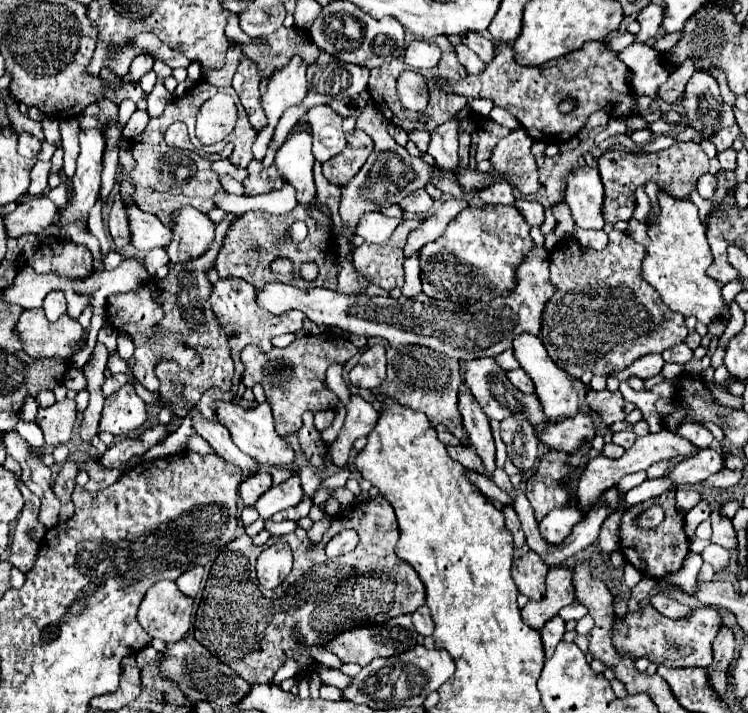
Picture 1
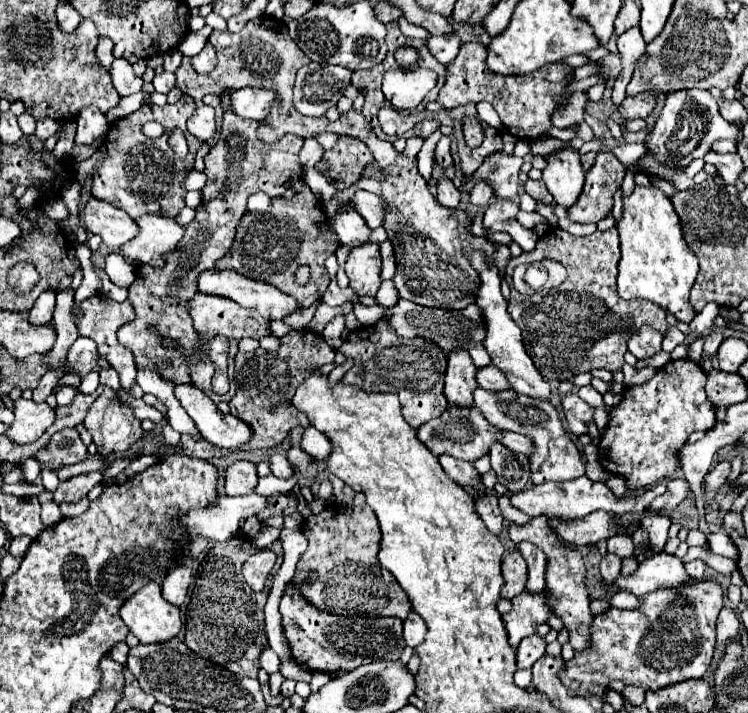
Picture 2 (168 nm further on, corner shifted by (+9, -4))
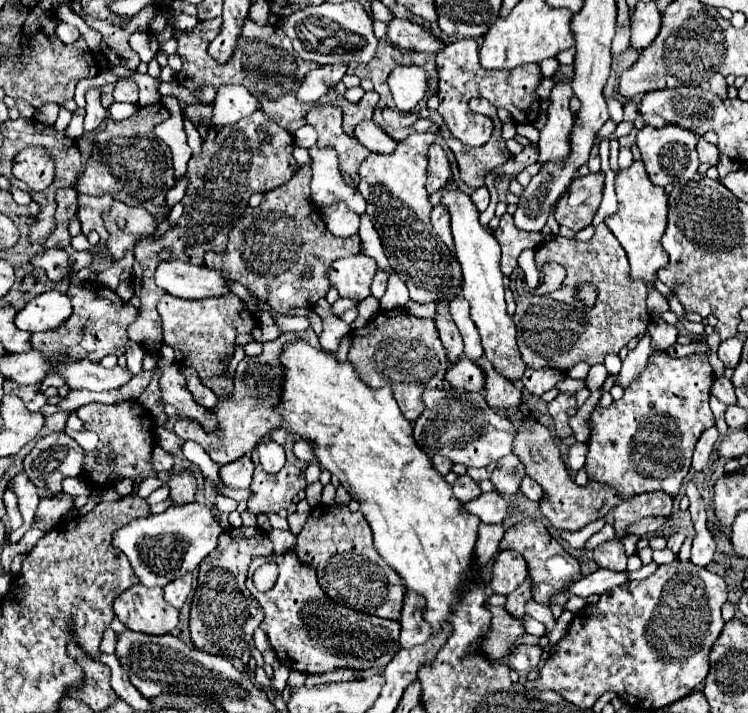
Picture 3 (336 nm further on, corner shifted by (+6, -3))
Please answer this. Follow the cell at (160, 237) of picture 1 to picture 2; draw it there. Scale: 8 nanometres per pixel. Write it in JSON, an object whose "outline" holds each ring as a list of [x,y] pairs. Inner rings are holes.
{"outline":[[[91,198],[85,206],[83,224],[89,232],[99,234],[109,250],[119,250],[139,234],[139,226],[135,226],[127,212],[97,198]]]}

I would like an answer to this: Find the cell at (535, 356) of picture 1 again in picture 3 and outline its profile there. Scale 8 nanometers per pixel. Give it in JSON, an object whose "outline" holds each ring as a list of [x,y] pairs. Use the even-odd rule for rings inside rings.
{"outline":[[[462,189],[444,191],[444,195],[440,197],[440,205],[444,205],[450,215],[456,257],[458,257],[458,263],[462,265],[462,275],[464,275],[462,293],[464,293],[464,299],[470,303],[470,317],[480,331],[484,355],[494,365],[494,369],[498,369],[506,379],[510,381],[520,379],[526,365],[522,363],[520,351],[516,345],[516,325],[512,317],[506,313],[504,285],[502,285],[504,275],[500,271],[500,245],[494,239],[494,235],[488,233],[480,225],[478,211]]]}

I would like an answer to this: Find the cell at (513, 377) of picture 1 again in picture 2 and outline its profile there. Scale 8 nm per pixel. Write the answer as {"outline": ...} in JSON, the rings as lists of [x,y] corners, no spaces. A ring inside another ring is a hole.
{"outline":[[[485,366],[477,372],[477,384],[485,390],[509,390],[511,386],[507,386],[507,378],[503,378],[503,372],[497,366]]]}

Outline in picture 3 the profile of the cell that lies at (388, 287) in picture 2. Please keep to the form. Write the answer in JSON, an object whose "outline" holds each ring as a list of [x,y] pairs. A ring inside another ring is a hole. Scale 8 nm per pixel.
{"outline":[[[366,297],[366,299],[358,305],[358,315],[364,317],[366,321],[370,321],[376,313],[378,313],[378,301],[376,301],[374,297]]]}

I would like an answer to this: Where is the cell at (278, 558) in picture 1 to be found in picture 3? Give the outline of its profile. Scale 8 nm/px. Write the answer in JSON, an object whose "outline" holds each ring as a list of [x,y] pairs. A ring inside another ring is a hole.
{"outline":[[[288,551],[284,555],[274,553],[268,557],[256,557],[250,563],[246,587],[264,609],[264,619],[260,623],[260,629],[268,635],[268,641],[278,661],[282,661],[292,671],[314,675],[314,673],[334,671],[340,667],[384,669],[392,661],[392,657],[400,651],[398,621],[360,613],[344,605],[338,605],[336,601],[330,601],[330,597],[322,593],[322,587],[316,581],[316,569],[312,565],[298,561],[294,551]],[[268,561],[278,563],[280,577],[274,589],[260,593],[252,583],[252,575],[260,565]]]}

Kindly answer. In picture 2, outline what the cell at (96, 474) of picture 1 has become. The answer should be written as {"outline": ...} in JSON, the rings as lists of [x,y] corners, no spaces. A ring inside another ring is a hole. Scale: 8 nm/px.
{"outline":[[[85,496],[81,498],[79,502],[61,502],[61,512],[63,516],[77,516],[77,514],[83,514],[83,510],[91,504],[91,500]]]}

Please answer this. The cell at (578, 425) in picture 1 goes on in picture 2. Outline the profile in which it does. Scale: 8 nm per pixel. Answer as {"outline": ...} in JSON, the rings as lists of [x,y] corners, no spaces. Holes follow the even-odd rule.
{"outline":[[[449,406],[439,418],[429,420],[427,424],[423,424],[417,430],[417,438],[435,454],[449,454],[455,456],[459,460],[467,460],[467,462],[475,462],[477,458],[481,458],[483,454],[489,452],[493,442],[501,442],[503,446],[507,446],[509,450],[515,450],[519,454],[533,454],[535,444],[531,442],[531,438],[523,436],[523,434],[515,434],[515,432],[503,432],[499,428],[493,428],[485,416],[477,410],[477,408],[457,408],[457,406]]]}

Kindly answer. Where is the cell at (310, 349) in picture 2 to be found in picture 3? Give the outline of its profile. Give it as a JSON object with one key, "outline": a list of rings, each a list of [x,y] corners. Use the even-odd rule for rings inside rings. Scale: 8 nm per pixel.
{"outline":[[[304,331],[304,333],[286,333],[270,343],[264,343],[264,351],[256,357],[244,357],[238,363],[238,371],[234,375],[234,389],[228,397],[218,397],[218,403],[210,409],[214,411],[214,415],[218,417],[218,433],[206,433],[202,429],[202,425],[198,425],[198,421],[186,421],[178,427],[178,435],[184,441],[196,441],[204,447],[204,451],[210,455],[210,459],[218,465],[226,465],[232,463],[236,459],[240,459],[242,455],[246,455],[248,451],[252,451],[264,437],[270,435],[270,431],[274,431],[276,427],[282,425],[282,417],[274,411],[274,405],[278,403],[280,397],[280,383],[282,383],[282,375],[284,369],[280,365],[280,351],[284,347],[284,343],[288,341],[296,341],[296,339],[306,339],[308,343],[312,343],[316,349],[322,349],[318,339],[312,337],[312,331]]]}

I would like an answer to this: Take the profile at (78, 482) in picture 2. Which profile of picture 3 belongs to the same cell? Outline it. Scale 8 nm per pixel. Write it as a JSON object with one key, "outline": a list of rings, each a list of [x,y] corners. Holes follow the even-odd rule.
{"outline":[[[60,493],[58,497],[46,497],[40,499],[40,505],[36,509],[36,527],[44,533],[54,529],[54,525],[60,523],[60,517],[72,507],[72,497],[66,493]]]}

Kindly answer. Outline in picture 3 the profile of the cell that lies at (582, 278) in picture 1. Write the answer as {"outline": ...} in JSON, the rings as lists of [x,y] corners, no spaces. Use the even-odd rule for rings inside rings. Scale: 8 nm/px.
{"outline":[[[600,223],[594,237],[588,243],[558,237],[542,243],[536,251],[536,263],[560,263],[566,269],[564,283],[558,291],[538,297],[516,295],[514,323],[518,329],[518,347],[522,361],[532,369],[552,367],[566,371],[572,365],[584,361],[588,365],[604,363],[606,353],[618,353],[630,339],[644,335],[650,315],[646,309],[646,283],[630,277],[630,265],[626,251],[612,235],[612,231]],[[590,281],[600,289],[600,297],[592,309],[576,301],[576,285]]]}

